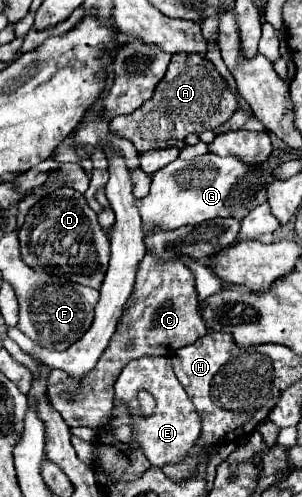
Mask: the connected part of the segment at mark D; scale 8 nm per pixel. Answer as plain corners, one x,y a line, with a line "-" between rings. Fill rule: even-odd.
66,187
48,193
28,211
18,235
22,259
34,271
66,277
68,281
100,289
108,269
110,241
82,193

